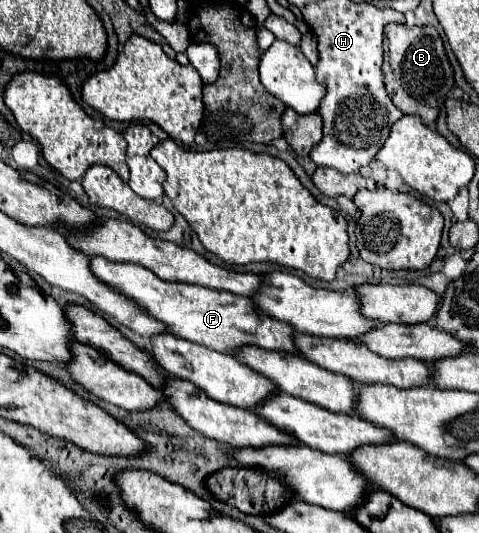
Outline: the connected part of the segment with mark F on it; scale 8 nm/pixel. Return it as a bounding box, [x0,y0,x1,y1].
[89,257,295,353]

